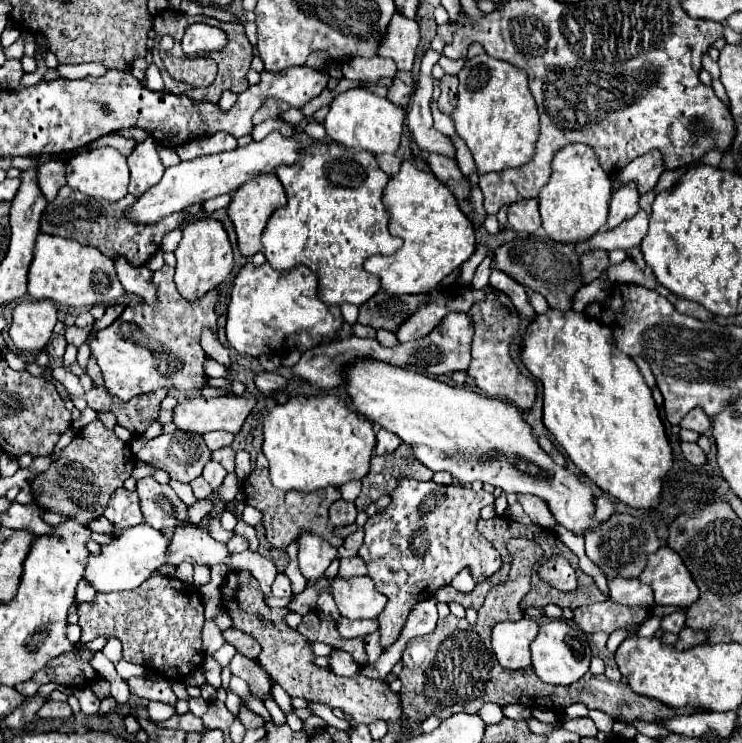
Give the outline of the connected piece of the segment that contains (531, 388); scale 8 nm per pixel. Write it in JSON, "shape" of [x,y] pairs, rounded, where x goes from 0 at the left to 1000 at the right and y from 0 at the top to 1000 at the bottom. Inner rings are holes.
{"shape":[[[655,386],[655,402],[644,405],[633,413],[631,424],[639,437],[639,459],[636,459],[636,486],[631,494],[631,505],[642,513],[644,524],[660,534],[671,534],[693,542],[698,550],[714,550],[722,537],[722,518],[717,510],[706,507],[698,499],[698,491],[687,480],[687,462],[701,448],[701,427],[685,397],[671,394],[668,389]]]}

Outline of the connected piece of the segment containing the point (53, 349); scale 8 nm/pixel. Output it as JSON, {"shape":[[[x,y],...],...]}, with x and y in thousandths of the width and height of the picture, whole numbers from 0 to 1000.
{"shape":[[[75,451],[75,454],[70,454],[70,459],[65,462],[62,472],[65,472],[65,478],[67,478],[70,483],[81,483],[81,480],[86,478],[86,467],[89,467],[86,451]]]}

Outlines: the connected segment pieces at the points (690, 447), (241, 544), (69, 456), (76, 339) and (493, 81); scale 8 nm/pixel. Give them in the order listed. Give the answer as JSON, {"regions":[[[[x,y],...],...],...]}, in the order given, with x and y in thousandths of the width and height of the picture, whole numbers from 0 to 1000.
{"regions":[[[[916,596],[922,615],[933,623],[933,626],[946,626],[951,623],[951,612],[946,610],[946,604],[938,596]]],[[[313,720],[313,725],[305,731],[305,736],[307,736],[307,744],[310,747],[326,744],[326,742],[334,739],[334,728],[329,723],[323,723],[323,720]]],[[[135,567],[116,572],[97,596],[84,607],[84,615],[67,626],[62,637],[43,647],[46,674],[65,688],[81,690],[86,699],[100,699],[111,707],[137,693],[148,666],[175,642],[181,631],[181,612],[170,594],[162,594],[154,580],[137,577]]],[[[116,437],[116,440],[92,440],[89,443],[89,456],[97,459],[97,462],[113,462],[119,456],[119,448],[124,445],[124,437]]],[[[650,71],[628,82],[625,93],[617,98],[617,109],[617,139],[609,149],[609,160],[615,179],[625,187],[642,217],[644,233],[671,233],[706,222],[720,206],[728,176],[722,139],[712,120],[706,93]]]]}

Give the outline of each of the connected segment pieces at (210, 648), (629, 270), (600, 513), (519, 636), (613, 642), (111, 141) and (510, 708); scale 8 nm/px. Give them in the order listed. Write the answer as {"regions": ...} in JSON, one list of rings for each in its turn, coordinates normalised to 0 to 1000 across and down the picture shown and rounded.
{"regions":[[[[275,836],[275,844],[272,844],[272,871],[275,871],[275,876],[280,879],[280,882],[286,882],[291,873],[296,873],[299,871],[299,852],[296,852],[296,847],[291,844],[291,838],[288,836]]],[[[841,349],[833,357],[825,357],[819,365],[819,378],[822,381],[849,381],[849,384],[860,384],[868,389],[884,389],[887,381],[881,373],[871,373],[868,365],[852,351],[852,349]]],[[[811,666],[803,672],[803,696],[809,701],[817,701],[819,696],[825,696],[827,688],[830,688],[830,680],[825,677],[825,672],[819,666]]],[[[704,830],[701,836],[677,836],[663,844],[663,876],[679,900],[714,898],[714,863],[725,855],[725,838]]],[[[833,847],[833,849],[827,849],[822,857],[819,857],[819,865],[817,865],[817,873],[822,876],[822,879],[827,879],[830,873],[833,873],[833,868],[841,863],[846,857],[846,852],[844,852],[844,847]]],[[[151,179],[151,182],[140,182],[140,184],[129,187],[129,190],[124,192],[124,198],[154,198],[154,201],[159,201],[167,211],[173,211],[173,209],[175,209],[175,201],[183,198],[183,190]]],[[[679,949],[677,952],[677,960],[682,962],[682,965],[687,965],[687,968],[714,968],[717,965],[717,960],[714,960],[714,952],[709,952],[709,949]]]]}

